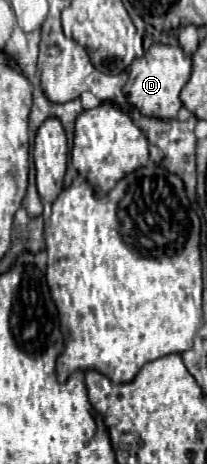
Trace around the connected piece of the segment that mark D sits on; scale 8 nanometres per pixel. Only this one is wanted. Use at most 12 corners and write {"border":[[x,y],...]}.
{"border":[[153,44],[123,86],[149,118],[175,118],[191,56]]}

